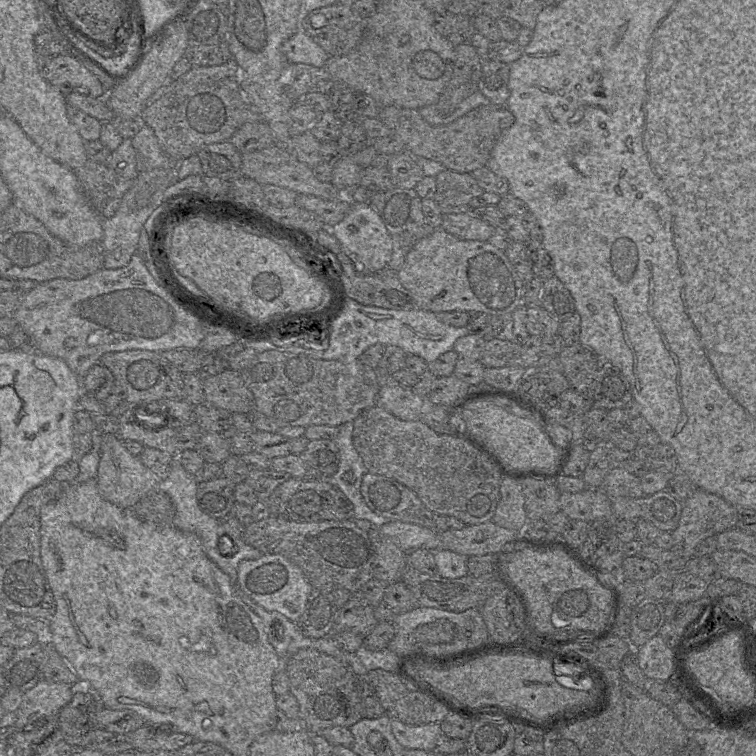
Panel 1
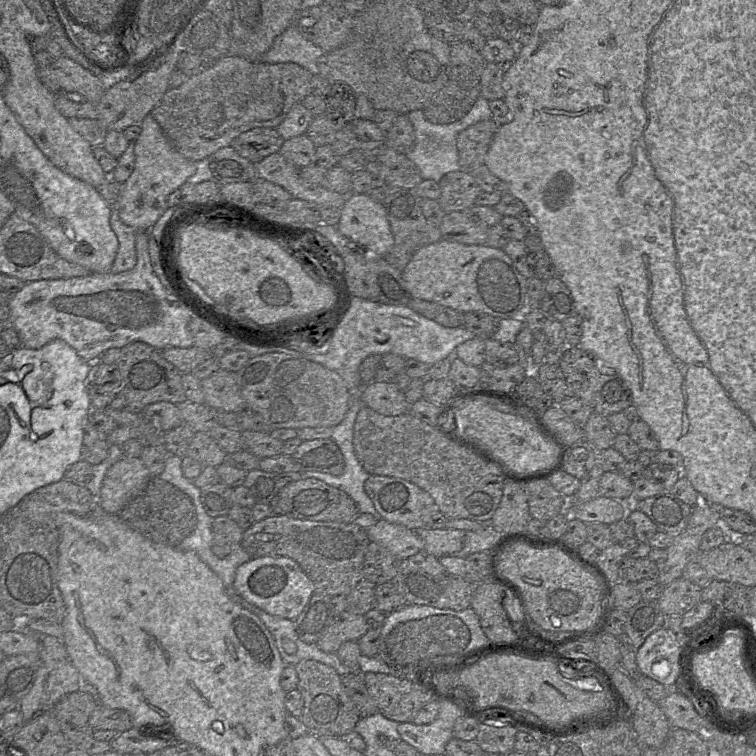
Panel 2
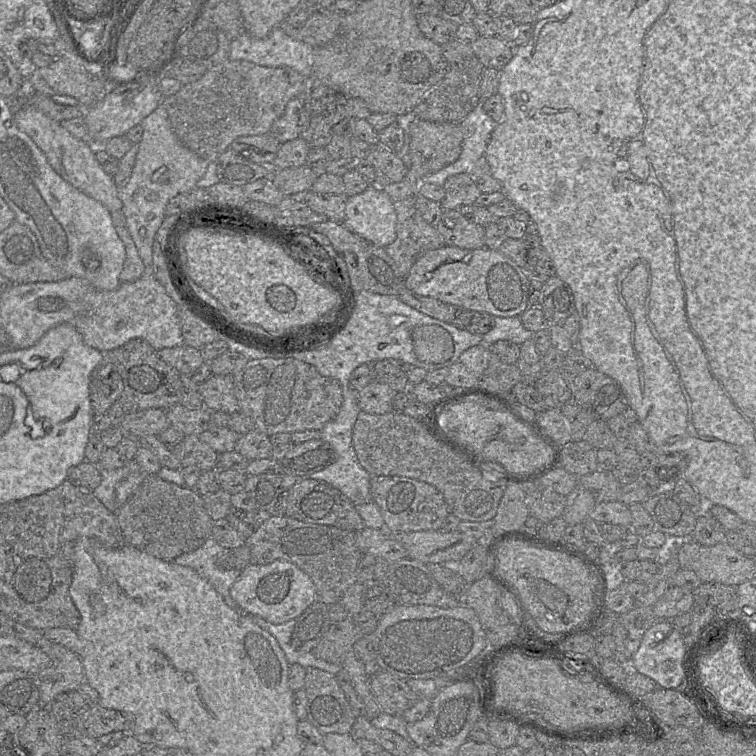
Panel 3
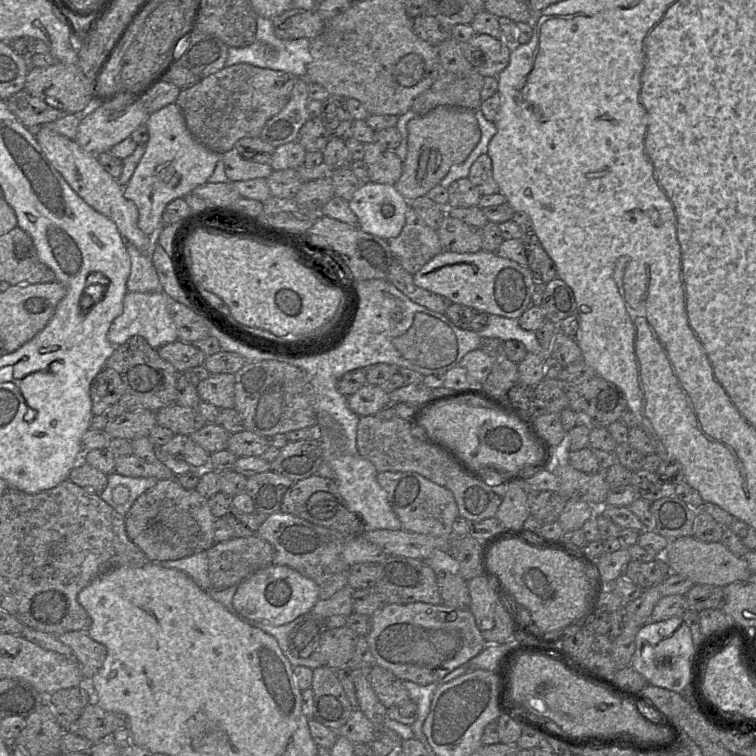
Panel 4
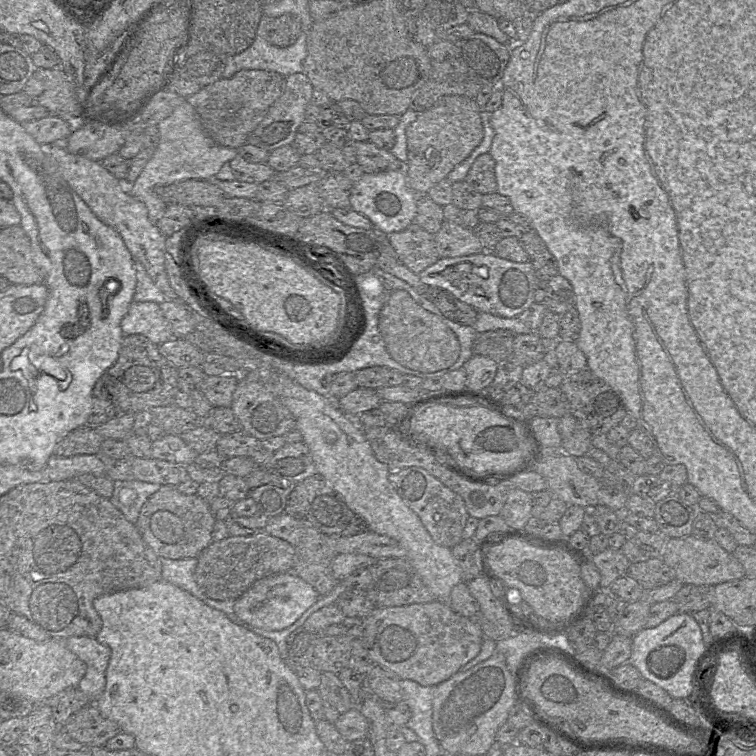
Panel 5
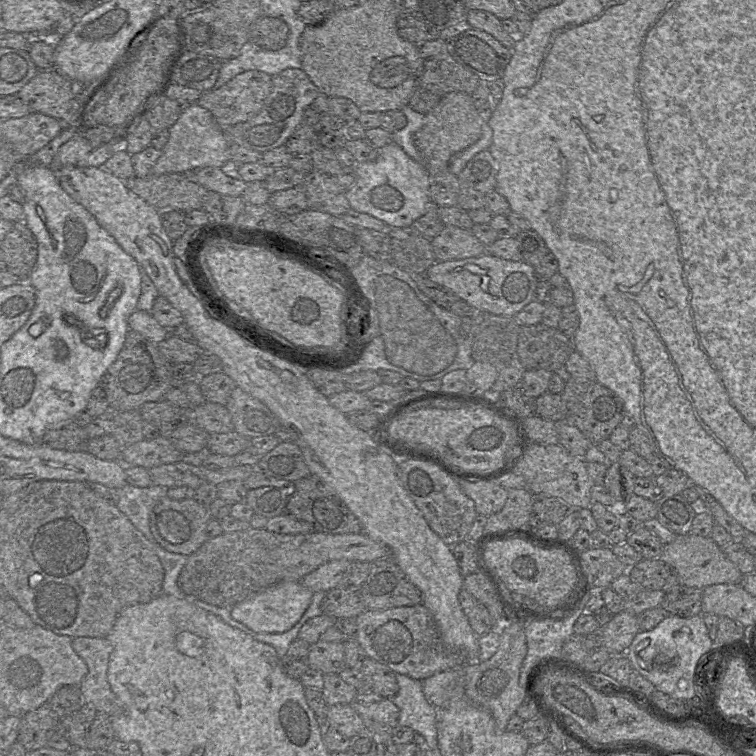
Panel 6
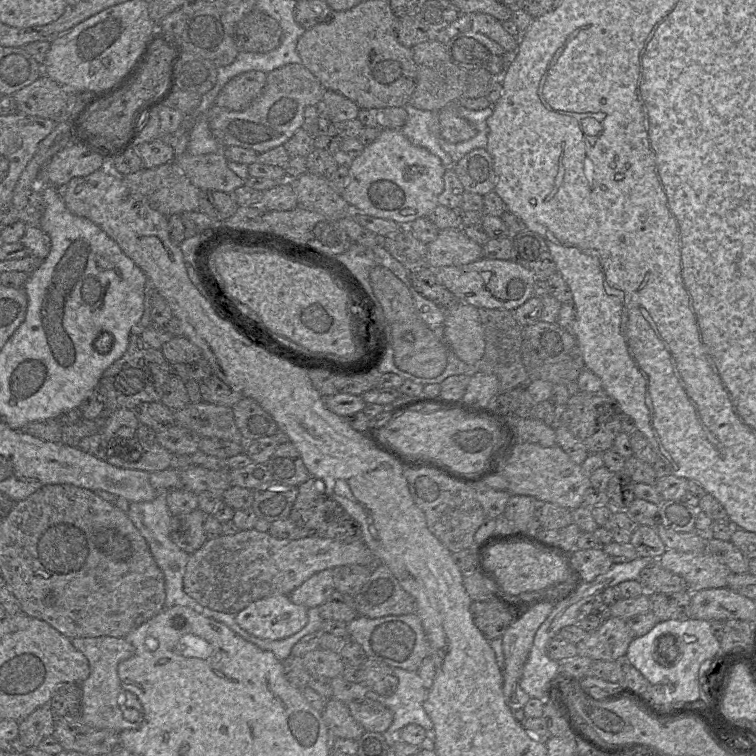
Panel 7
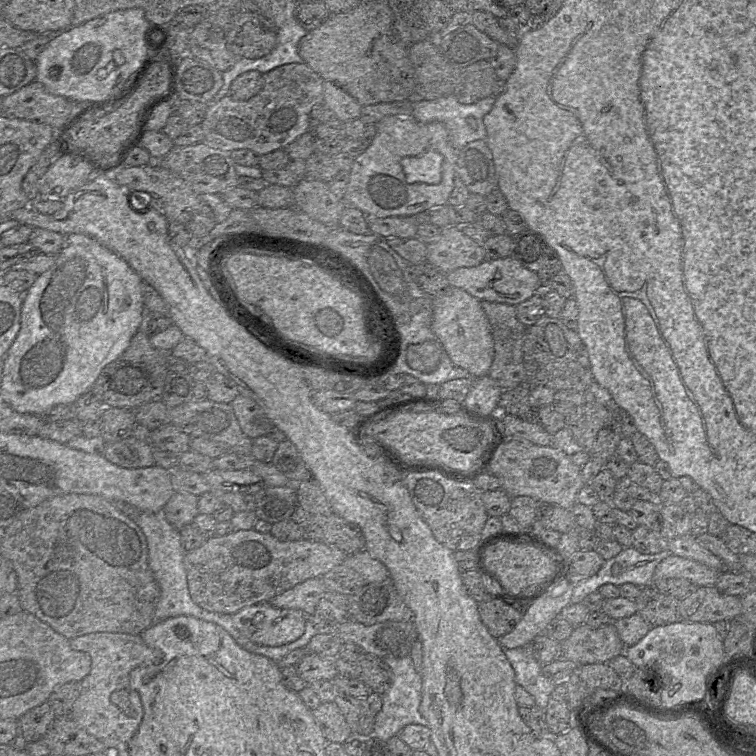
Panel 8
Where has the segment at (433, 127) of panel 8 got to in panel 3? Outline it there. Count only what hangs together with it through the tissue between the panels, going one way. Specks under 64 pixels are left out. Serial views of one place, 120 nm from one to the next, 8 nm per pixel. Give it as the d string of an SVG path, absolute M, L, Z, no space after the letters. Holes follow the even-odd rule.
M378 185L347 198L344 225L365 240L387 247L396 239L395 203Z

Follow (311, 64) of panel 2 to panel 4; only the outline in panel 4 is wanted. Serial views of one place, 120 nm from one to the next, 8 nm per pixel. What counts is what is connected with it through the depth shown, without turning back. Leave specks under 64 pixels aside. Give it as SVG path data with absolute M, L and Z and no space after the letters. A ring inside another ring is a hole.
M258 16L255 42L242 48L229 47L225 66L247 63L260 68L289 72L298 78L306 78L311 63L310 45L311 40L307 38L293 40L278 38L274 33L272 19Z

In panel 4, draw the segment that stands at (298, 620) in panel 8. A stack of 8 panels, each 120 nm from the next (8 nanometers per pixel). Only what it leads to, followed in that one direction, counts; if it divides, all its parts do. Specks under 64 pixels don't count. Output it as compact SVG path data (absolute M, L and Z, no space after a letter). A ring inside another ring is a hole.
M271 564L256 571L237 586L232 606L245 618L280 626L301 615L309 615L318 600L319 587L312 579L288 566Z

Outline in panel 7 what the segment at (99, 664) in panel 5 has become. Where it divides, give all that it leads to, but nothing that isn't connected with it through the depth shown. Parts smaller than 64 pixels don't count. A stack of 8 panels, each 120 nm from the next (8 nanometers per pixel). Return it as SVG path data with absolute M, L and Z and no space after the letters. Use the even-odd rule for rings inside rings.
M111 636L75 638L72 644L84 654L90 665L88 678L80 684L79 715L83 722L93 728L113 730L116 733L138 728L143 721L143 707L133 693L123 689L117 673L118 664L133 656L134 646L125 638Z

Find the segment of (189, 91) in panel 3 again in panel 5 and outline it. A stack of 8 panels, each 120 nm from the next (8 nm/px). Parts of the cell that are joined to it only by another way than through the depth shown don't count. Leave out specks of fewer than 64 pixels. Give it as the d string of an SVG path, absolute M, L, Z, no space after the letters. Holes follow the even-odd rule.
M241 70L231 78L202 87L185 100L196 110L206 134L217 144L239 148L265 117L271 105L281 96L285 78L276 72Z

